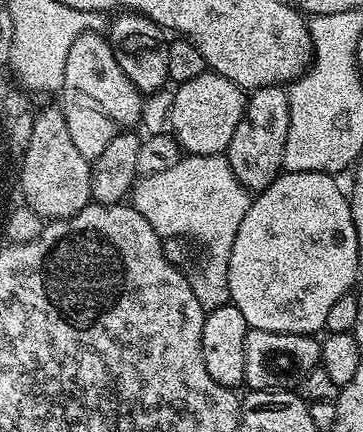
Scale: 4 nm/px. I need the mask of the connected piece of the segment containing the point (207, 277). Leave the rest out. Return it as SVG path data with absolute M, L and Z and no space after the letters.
M181 155L170 170L158 170L149 176L141 175L137 179L131 193L131 207L137 208L150 222L150 226L162 238L179 237L185 241L197 240L200 243L200 261L196 264L196 273L191 273L192 289L198 298L198 302L205 310L211 310L229 303L228 294L228 267L230 266L230 254L234 246L234 238L238 234L238 226L242 226L242 218L246 218L250 193L234 178L234 170L230 170L230 162L227 155Z

